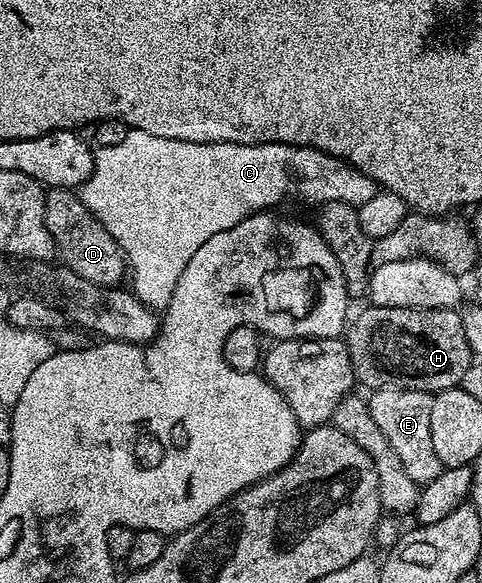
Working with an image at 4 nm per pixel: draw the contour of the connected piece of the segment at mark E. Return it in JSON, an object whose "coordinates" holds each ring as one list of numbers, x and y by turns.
{"coordinates":[[376,389,369,394,372,419,384,434,384,439,392,446,392,451,400,459,404,471,419,487,432,483,444,468,436,447,432,447,432,397,431,394,415,389]]}

